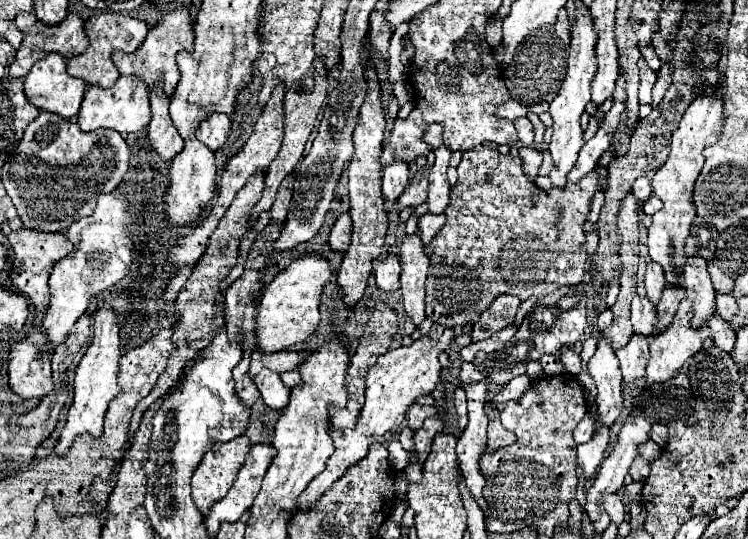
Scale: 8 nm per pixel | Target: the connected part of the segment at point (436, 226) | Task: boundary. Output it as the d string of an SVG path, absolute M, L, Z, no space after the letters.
M427 212L425 216L419 218L419 236L423 240L423 244L429 244L433 240L433 236L443 228L445 224L445 214L431 214Z

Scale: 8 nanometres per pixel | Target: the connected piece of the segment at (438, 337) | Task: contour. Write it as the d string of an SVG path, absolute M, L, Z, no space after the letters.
M433 324L433 330L431 330L429 336L421 336L411 346L393 348L377 360L377 364L367 374L367 382L365 382L367 384L367 390L365 390L367 402L361 410L357 428L355 430L349 430L349 428L335 430L335 428L331 428L331 438L333 438L335 452L327 460L327 468L319 476L315 476L309 482L309 486L305 488L305 492L299 496L297 510L303 510L305 506L317 502L333 482L337 482L353 464L361 462L367 456L371 444L375 444L375 442L385 444L385 442L391 442L395 438L395 434L401 428L401 422L405 418L407 408L419 396L431 394L433 388L439 384L439 374L441 374L439 354L445 352L451 346L453 338L455 338L453 328Z

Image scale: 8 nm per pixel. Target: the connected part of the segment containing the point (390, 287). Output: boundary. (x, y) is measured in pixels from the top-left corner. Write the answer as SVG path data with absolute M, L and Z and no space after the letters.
M387 256L379 262L379 266L375 268L375 280L377 286L385 292L393 292L399 288L399 274L401 274L401 264L397 260L397 256Z

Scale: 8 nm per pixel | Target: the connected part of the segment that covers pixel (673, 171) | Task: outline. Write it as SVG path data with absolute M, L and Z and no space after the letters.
M717 86L711 92L705 92L703 96L695 98L691 106L687 108L679 128L675 130L671 138L671 152L667 162L655 172L651 180L653 194L661 198L663 208L653 214L653 224L649 226L649 238L647 238L647 248L649 256L653 262L661 264L665 270L665 280L667 286L677 286L681 280L681 272L685 266L685 240L689 236L689 228L697 216L695 204L693 204L693 188L695 180L701 174L703 168L703 148L709 144L715 144L719 134L721 134L721 124L723 124L723 98L721 98L721 88Z

